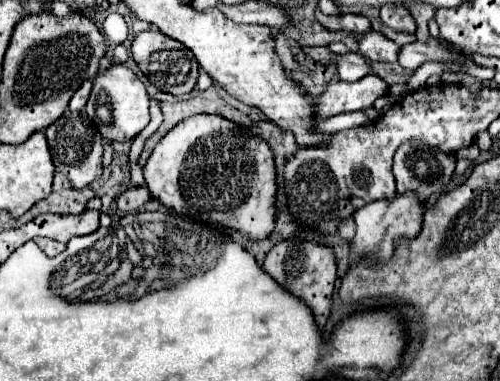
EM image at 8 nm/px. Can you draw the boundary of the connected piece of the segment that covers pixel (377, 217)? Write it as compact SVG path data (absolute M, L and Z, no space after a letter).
M403 193L391 201L373 201L363 209L357 209L353 215L357 223L357 233L351 241L357 255L367 257L367 253L369 255L375 253L381 263L389 261L389 257L393 255L393 245L399 237L415 237L419 233L423 213L425 213L425 205L419 201L419 197L415 197L415 193Z

